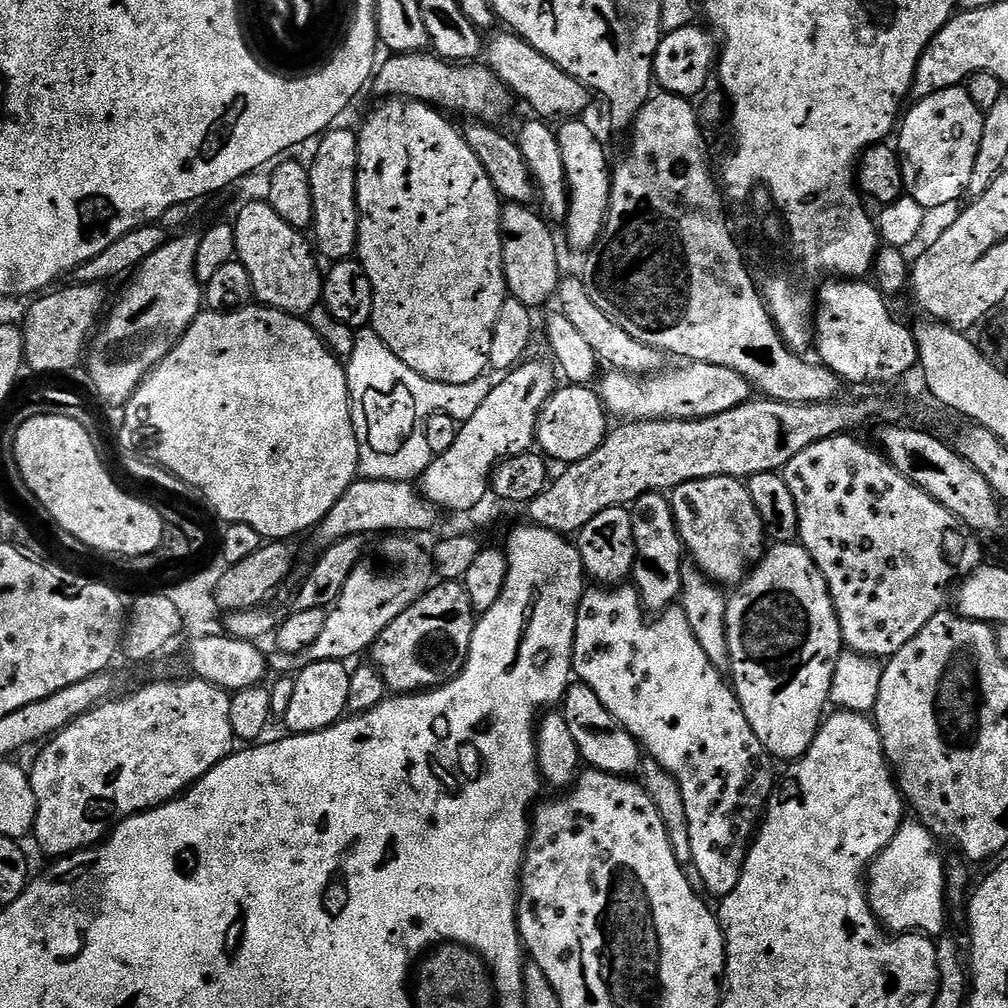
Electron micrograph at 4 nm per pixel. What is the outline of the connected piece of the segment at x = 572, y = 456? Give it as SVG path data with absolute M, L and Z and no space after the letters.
M560 386L540 411L540 420L536 424L535 443L540 444L539 451L549 461L561 460L561 465L576 464L582 458L594 454L598 446L610 431L609 413L604 401L596 396L588 386Z

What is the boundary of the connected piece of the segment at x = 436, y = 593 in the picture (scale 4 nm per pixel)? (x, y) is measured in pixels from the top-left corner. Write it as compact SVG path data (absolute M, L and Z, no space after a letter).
M440 582L428 589L426 595L418 598L376 640L370 649L370 660L375 667L379 668L380 675L384 677L387 687L396 694L409 692L423 692L429 688L439 688L441 684L448 683L464 669L468 660L468 651L472 641L472 632L476 629L477 617L470 598L466 594L463 583Z

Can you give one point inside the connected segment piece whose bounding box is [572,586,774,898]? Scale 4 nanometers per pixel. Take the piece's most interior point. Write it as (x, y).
(655, 678)

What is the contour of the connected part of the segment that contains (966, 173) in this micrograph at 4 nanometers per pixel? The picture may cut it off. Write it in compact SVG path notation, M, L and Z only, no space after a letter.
M964 86L943 88L941 92L917 99L915 103L912 109L909 107L903 113L902 123L898 128L898 137L900 136L898 151L904 165L907 195L912 196L924 209L960 200L968 192L968 183L974 174L974 158L982 142L984 112L970 98L967 87Z

